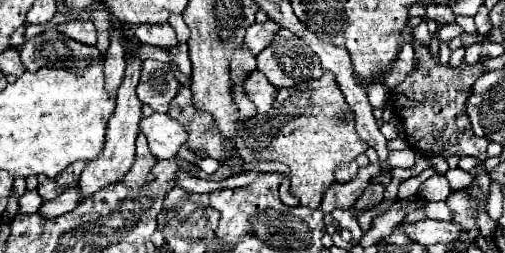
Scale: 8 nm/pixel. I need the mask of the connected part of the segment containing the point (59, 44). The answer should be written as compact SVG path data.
M49 29L21 47L21 61L27 71L35 73L41 67L69 69L77 75L85 73L91 61L99 61L103 53L97 47L75 43L57 29Z

